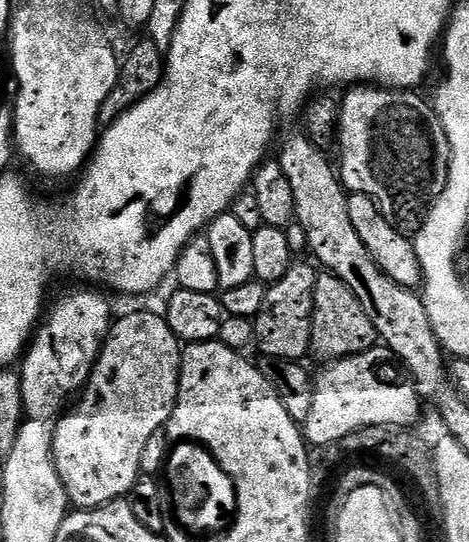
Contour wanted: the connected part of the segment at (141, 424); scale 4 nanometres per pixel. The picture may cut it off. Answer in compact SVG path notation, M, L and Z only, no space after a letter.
M135 310L124 318L116 317L112 321L87 385L74 405L55 423L55 464L67 486L67 496L72 507L96 510L98 506L107 506L110 502L126 499L130 495L135 481L141 477L141 456L144 455L146 444L152 439L153 432L166 427L179 399L180 365L181 343L162 313Z

